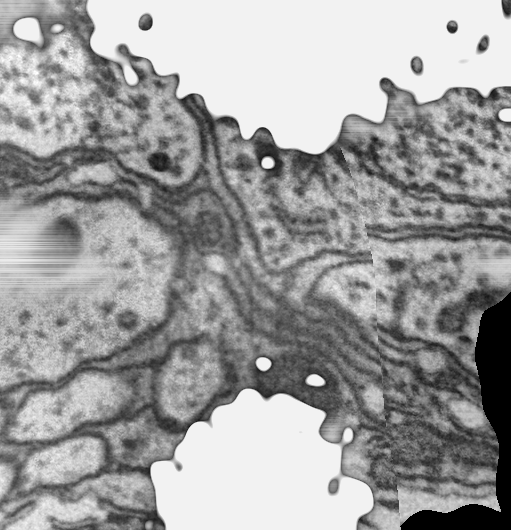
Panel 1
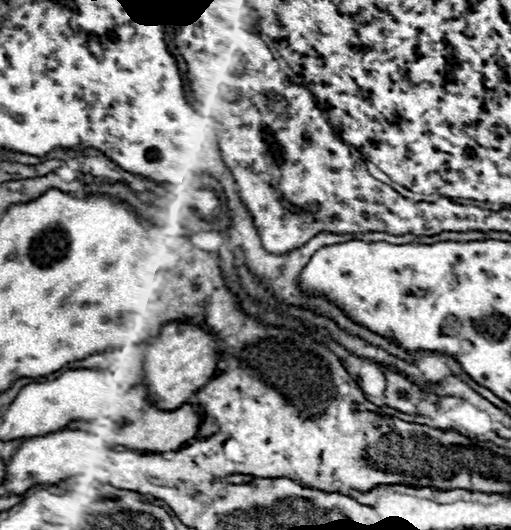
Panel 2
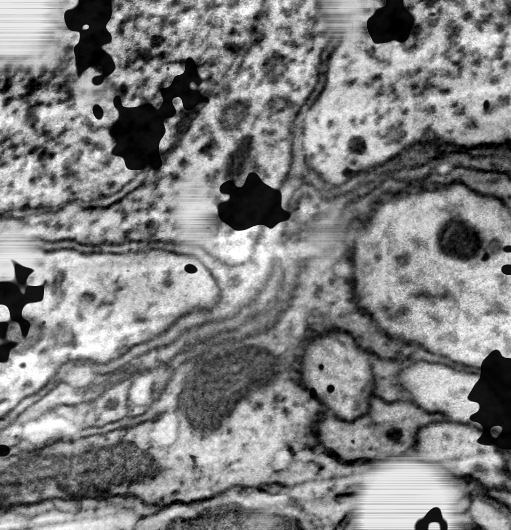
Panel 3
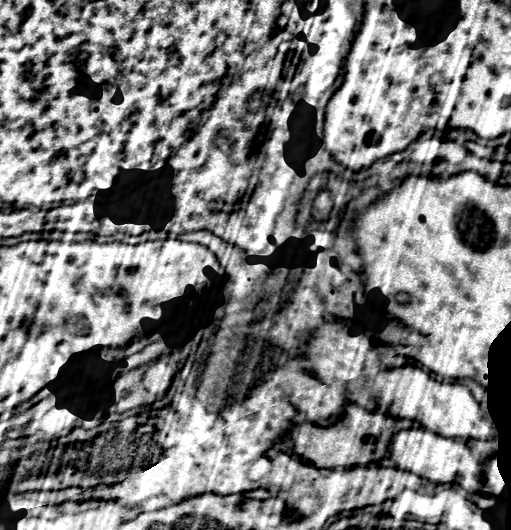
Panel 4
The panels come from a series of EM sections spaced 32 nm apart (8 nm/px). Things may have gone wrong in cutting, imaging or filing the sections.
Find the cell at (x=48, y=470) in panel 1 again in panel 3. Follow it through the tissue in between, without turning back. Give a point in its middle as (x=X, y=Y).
(x=467, y=452)

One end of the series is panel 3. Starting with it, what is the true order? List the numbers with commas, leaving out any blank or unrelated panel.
3, 2, 4, 1

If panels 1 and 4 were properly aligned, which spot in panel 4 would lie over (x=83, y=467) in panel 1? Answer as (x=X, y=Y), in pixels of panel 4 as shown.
(x=412, y=462)

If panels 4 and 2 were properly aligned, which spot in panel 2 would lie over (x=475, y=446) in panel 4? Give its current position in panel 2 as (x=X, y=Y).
(x=15, y=445)

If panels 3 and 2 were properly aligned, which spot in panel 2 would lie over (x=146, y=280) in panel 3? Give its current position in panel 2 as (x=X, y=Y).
(x=367, y=272)

